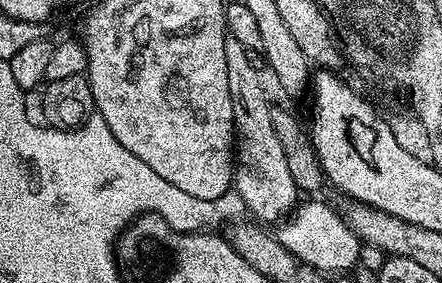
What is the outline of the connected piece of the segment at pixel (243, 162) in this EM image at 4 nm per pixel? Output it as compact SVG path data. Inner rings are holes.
M228 35L225 42L225 66L229 66L229 94L233 98L235 119L234 191L241 194L248 213L256 221L282 222L294 213L300 203L301 193L289 174L285 150L281 150L281 142L273 130L273 101L263 89L264 77L257 70L253 70L249 62L249 49L241 46L241 42L237 42L237 38L231 35Z

